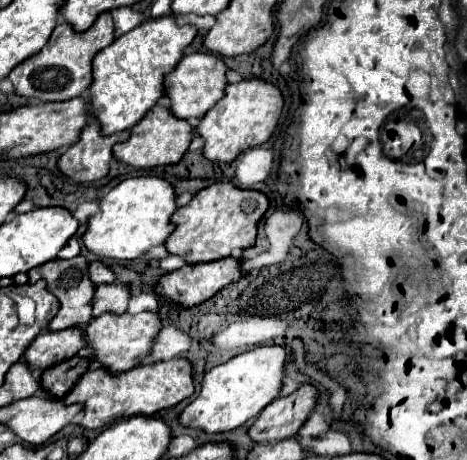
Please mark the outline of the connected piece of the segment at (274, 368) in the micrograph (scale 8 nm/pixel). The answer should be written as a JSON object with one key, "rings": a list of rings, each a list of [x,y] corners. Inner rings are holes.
{"rings":[[[265,345],[245,351],[227,363],[205,373],[201,393],[183,409],[179,423],[189,429],[201,429],[209,435],[225,433],[255,419],[281,391],[281,379],[287,367],[287,353],[279,345]]]}

